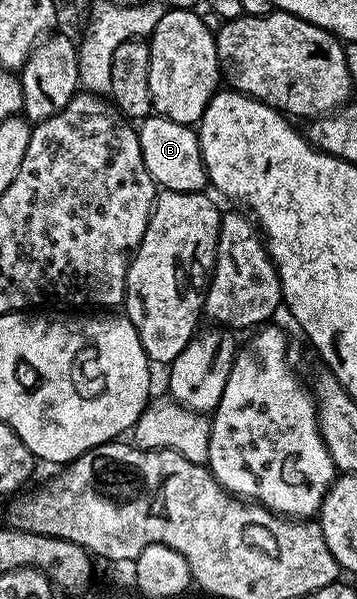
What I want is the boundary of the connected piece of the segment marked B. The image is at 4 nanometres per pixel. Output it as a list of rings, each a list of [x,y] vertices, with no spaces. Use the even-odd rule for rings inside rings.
[[[152,114],[138,125],[137,131],[145,170],[149,170],[160,189],[169,192],[203,192],[208,187],[199,134],[192,125],[178,124],[164,116]]]

